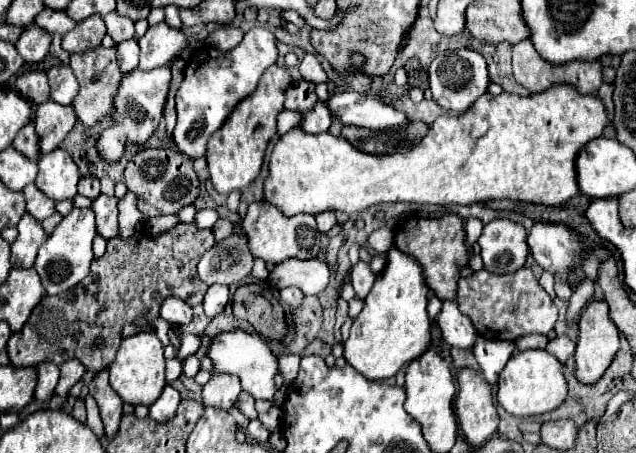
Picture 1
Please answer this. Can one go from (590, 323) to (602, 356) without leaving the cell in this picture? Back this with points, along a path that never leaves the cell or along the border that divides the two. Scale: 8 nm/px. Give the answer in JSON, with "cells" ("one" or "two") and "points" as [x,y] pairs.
{"cells":"one","points":[[598,337]]}

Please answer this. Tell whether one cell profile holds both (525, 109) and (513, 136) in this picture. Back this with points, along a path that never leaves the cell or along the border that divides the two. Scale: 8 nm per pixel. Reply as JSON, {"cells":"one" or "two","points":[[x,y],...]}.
{"cells":"one","points":[[515,122]]}

